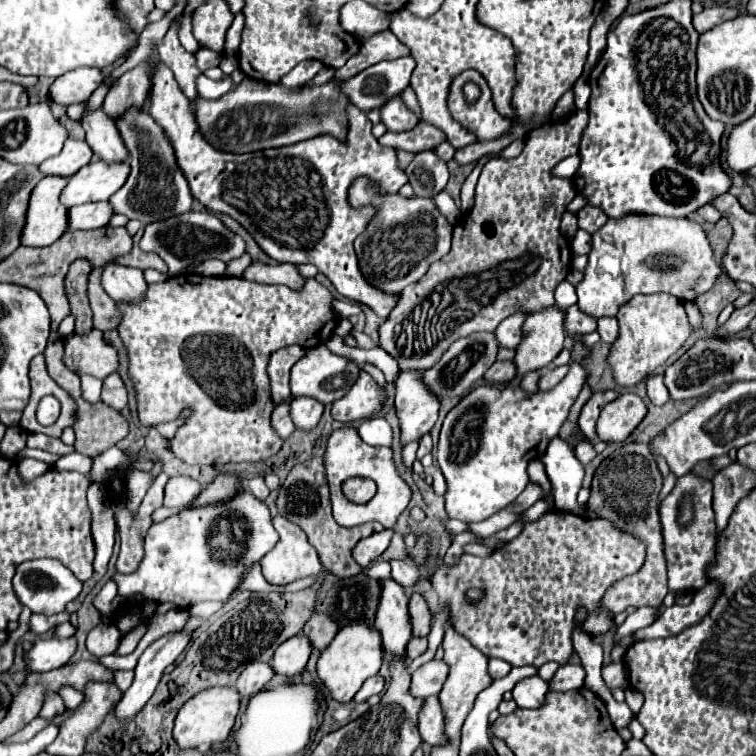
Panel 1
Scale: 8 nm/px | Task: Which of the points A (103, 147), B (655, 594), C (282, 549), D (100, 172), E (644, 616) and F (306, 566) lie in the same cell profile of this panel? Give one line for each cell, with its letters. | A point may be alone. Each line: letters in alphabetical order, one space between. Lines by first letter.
A
B
C F
D
E

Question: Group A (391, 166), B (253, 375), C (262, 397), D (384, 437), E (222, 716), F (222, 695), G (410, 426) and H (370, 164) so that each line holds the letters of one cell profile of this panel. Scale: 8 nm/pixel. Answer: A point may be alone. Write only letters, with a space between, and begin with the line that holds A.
A H
B C
D
E F
G

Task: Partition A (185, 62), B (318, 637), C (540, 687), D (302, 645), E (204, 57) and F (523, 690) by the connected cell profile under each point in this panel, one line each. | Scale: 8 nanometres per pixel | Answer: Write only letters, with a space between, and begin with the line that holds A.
A
B
C F
D
E

